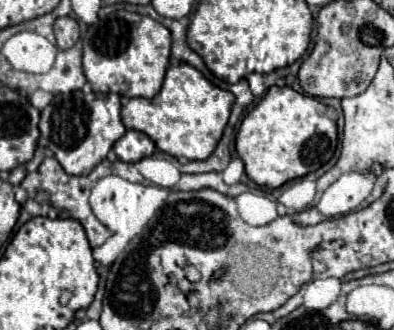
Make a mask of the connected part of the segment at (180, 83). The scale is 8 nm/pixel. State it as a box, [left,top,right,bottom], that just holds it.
[122,64,234,160]

